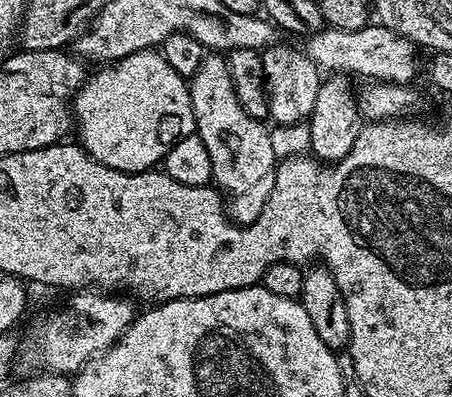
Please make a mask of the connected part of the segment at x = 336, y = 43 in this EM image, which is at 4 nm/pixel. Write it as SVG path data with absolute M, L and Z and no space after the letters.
M379 23L363 25L358 31L342 31L331 27L319 29L317 33L311 34L307 38L306 52L309 59L325 74L351 75L353 78L364 77L360 79L371 79L372 81L390 81L395 85L407 85L415 82L416 68L420 65L419 59L416 58L418 46L415 42L408 37L403 37L394 31L390 31Z

